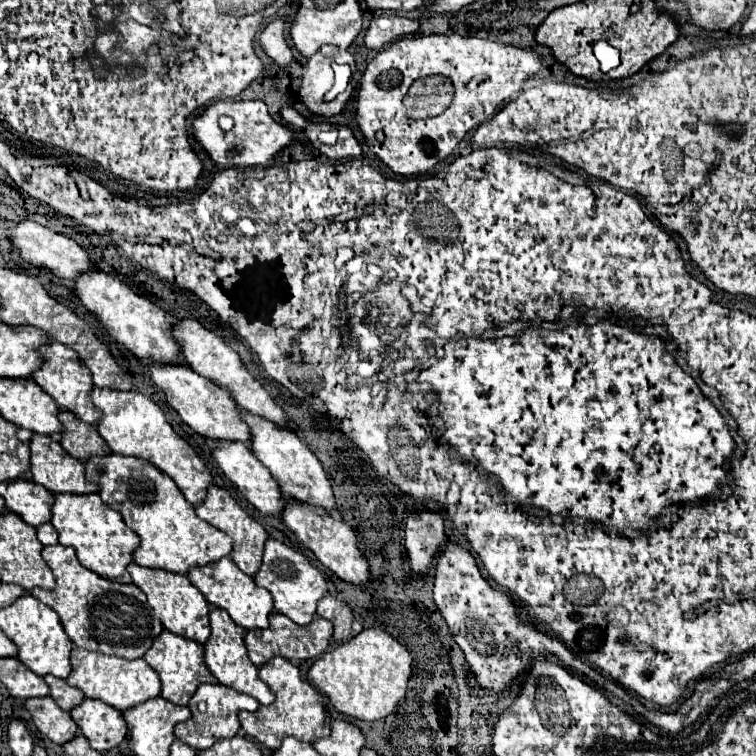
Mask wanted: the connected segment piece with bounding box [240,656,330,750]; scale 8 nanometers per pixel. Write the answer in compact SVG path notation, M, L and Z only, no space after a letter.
M276 656L260 668L260 678L272 688L276 702L270 706L260 706L258 712L240 712L240 724L248 736L256 738L270 750L278 750L282 738L286 736L294 736L300 742L312 744L312 740L326 738L330 734L330 714L326 710L322 694L302 678L300 670L292 662Z

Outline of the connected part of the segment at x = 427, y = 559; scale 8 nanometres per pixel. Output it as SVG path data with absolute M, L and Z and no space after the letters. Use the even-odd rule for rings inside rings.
M434 510L410 514L406 520L406 550L412 570L426 574L444 540L446 534L442 514Z

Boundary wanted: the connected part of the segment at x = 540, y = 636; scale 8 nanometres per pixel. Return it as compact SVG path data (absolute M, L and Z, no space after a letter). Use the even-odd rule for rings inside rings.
M448 542L438 554L438 562L434 566L434 602L448 622L454 640L464 650L466 662L476 674L480 686L494 694L506 692L510 682L526 670L532 648L534 658L544 654L544 648L548 648L548 634L520 618L514 598L504 590L492 588L482 578L476 558L458 542Z

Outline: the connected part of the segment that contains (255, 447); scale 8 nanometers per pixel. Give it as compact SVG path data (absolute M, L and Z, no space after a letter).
M248 414L248 426L250 426L250 432L252 432L250 450L270 470L274 480L278 480L282 492L288 498L296 498L298 502L320 506L328 514L332 514L334 508L336 508L332 486L330 486L330 482L328 482L328 478L326 478L324 470L322 470L320 460L308 450L304 440L298 438L294 432L276 428L272 422L268 422L268 420L260 418L260 416Z

